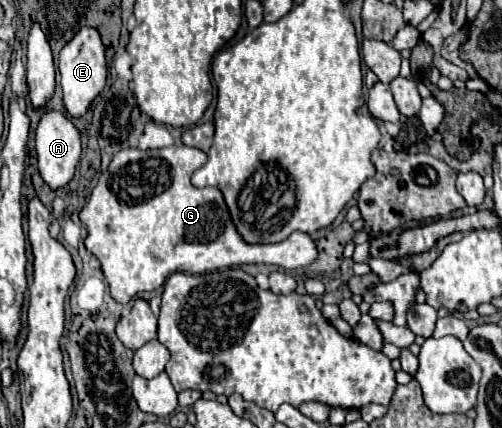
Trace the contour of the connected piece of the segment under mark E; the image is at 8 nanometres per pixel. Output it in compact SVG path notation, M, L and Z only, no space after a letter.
M93 26L81 28L61 50L59 54L59 72L61 72L61 88L65 110L69 116L83 116L89 104L99 96L107 82L107 62L105 62L105 46L101 42L101 34Z

